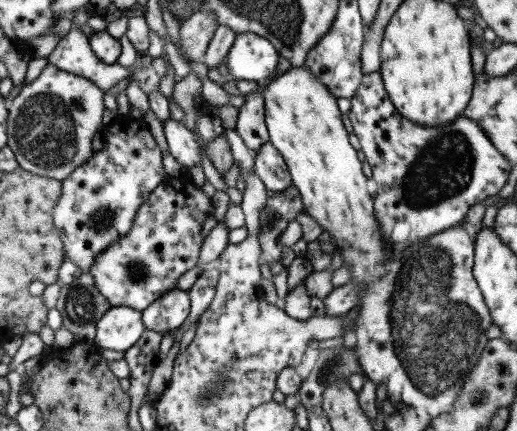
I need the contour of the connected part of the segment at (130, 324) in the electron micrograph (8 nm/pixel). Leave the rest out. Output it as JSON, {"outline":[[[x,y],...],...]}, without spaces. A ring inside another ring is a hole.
{"outline":[[[128,306],[109,307],[95,325],[92,341],[99,348],[124,352],[141,336],[144,326],[139,310]]]}

